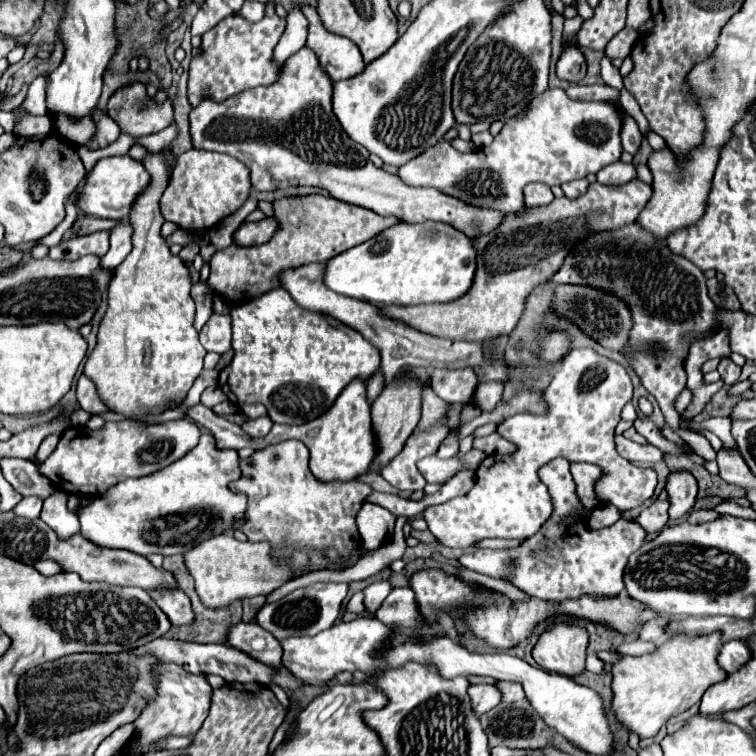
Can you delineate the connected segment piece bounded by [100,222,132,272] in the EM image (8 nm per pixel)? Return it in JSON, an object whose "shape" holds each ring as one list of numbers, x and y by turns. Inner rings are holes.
{"shape":[[122,222,118,228,114,228,110,232,110,250,106,256,102,256,100,266,108,272,114,272,116,266,120,266,124,262,124,258,128,256,132,244,130,244,130,236,132,236,132,226,128,222]]}

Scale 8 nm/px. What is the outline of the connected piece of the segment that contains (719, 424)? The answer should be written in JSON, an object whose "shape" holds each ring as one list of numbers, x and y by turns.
{"shape":[[710,418,710,420,702,422,702,424,694,424,694,420,690,420,690,426,696,428,696,430,708,428,708,430,714,432,728,448,734,448,734,446,736,446,736,442,734,442,734,438,732,438,732,434,730,434,730,418]]}

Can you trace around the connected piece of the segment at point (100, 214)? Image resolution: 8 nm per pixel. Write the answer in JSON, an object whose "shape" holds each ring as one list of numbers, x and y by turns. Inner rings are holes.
{"shape":[[110,156,110,158,102,158,94,170,90,172,86,186,82,190,82,194,76,200,78,210,82,210,88,216,96,216,96,218,110,218,110,220,122,220,128,218,132,204,136,202,138,194,142,194,150,184,150,174,144,168,142,162,126,156]]}

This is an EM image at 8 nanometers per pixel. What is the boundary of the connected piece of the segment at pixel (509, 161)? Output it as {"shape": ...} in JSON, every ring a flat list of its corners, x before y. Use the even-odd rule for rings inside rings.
{"shape":[[548,88,544,94,532,98,527,108,530,114,506,120,490,146,460,154,442,140,400,166,398,176,410,186,436,188,474,206,516,212,524,206,522,188,526,184,564,184,596,174,600,168,620,160,620,130,626,112,618,104,604,100,578,102,568,98,562,88]]}

